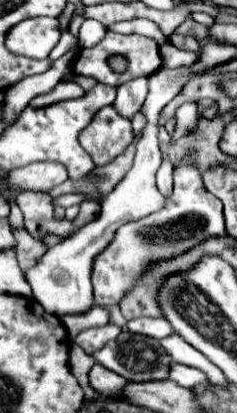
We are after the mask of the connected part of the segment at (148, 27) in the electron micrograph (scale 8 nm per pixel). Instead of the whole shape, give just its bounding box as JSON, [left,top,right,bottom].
[108,19,168,45]

